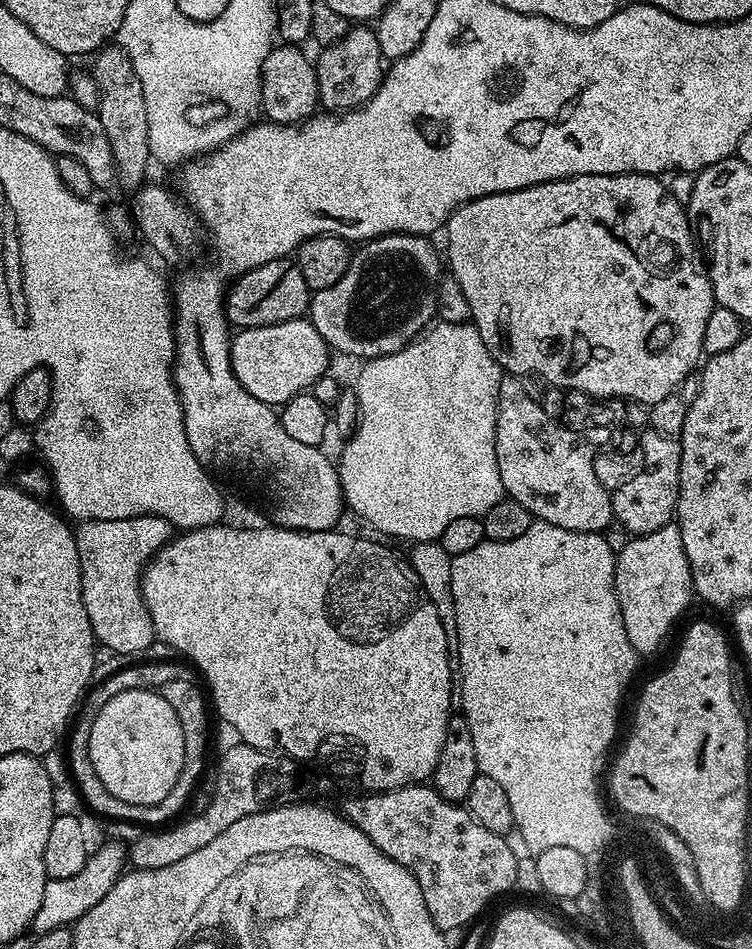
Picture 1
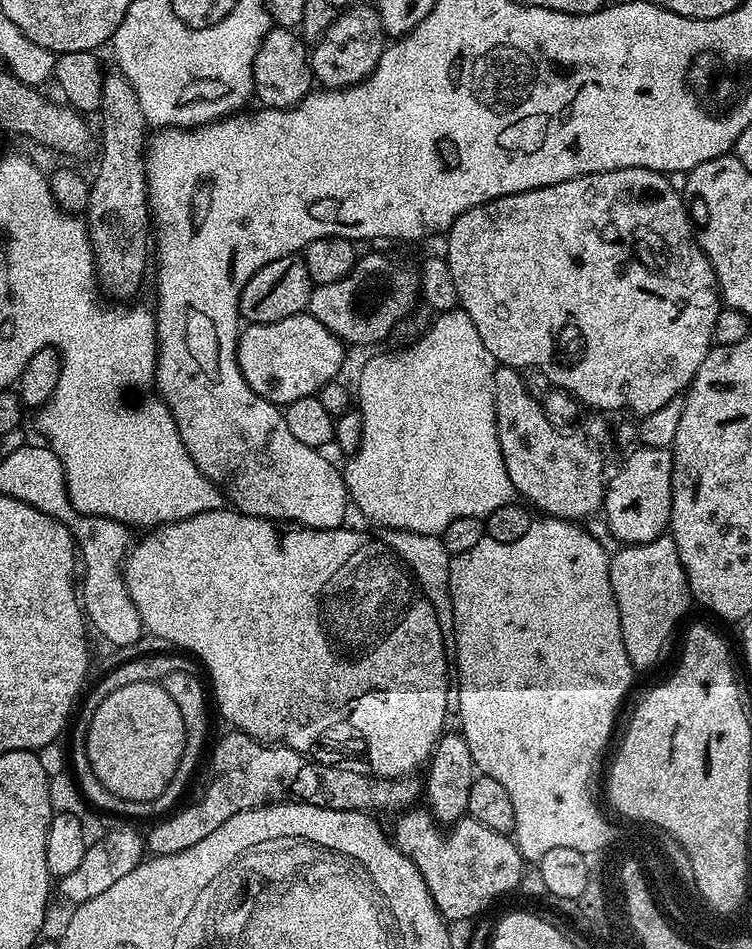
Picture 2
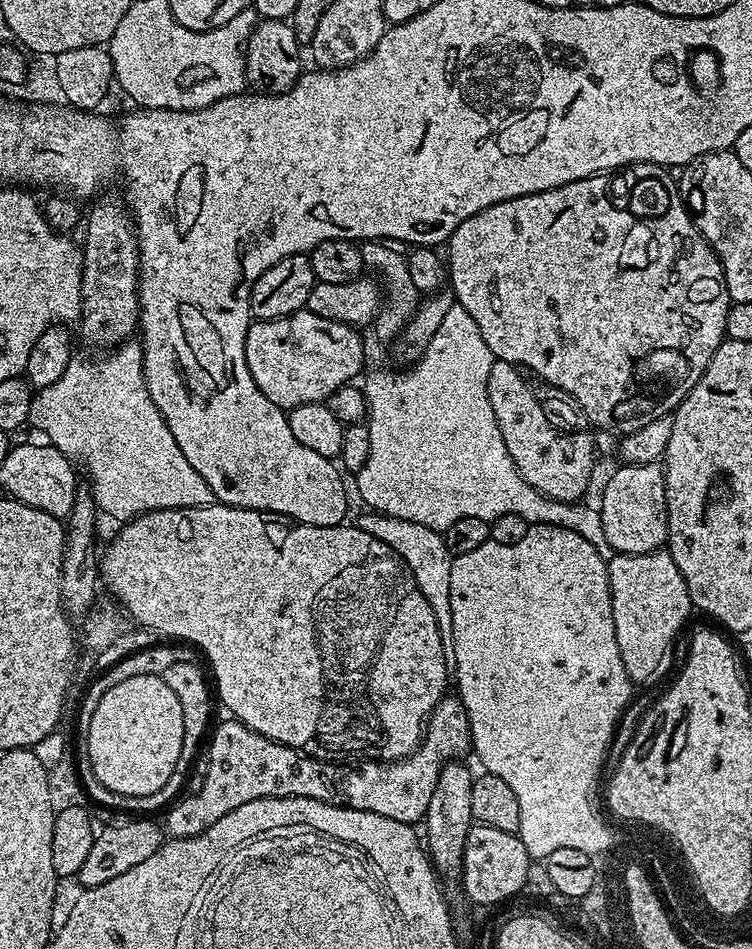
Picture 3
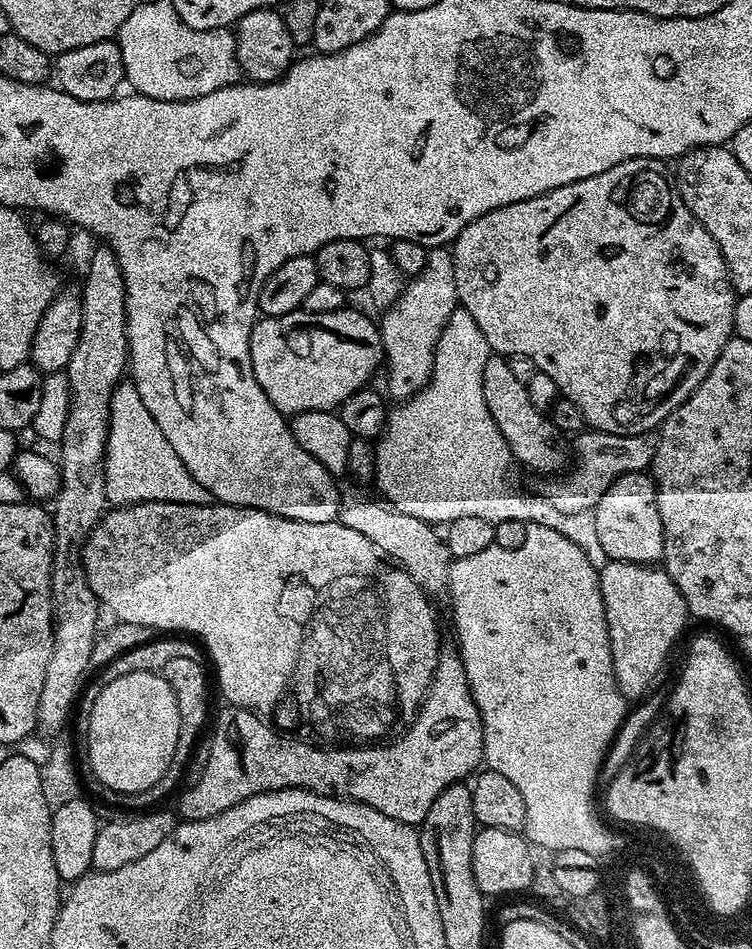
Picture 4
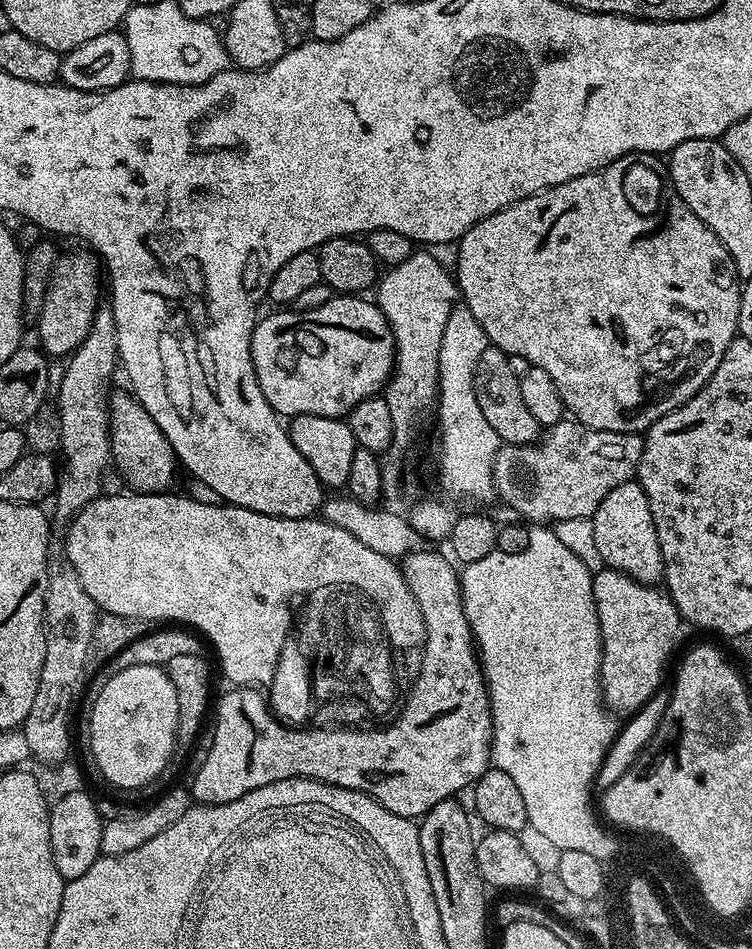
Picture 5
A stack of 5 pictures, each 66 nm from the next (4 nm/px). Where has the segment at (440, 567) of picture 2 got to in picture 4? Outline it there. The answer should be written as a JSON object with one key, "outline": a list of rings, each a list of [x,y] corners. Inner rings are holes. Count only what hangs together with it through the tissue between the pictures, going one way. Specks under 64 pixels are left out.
{"outline":[[[354,502],[341,507],[338,517],[340,523],[363,534],[374,542],[389,559],[411,573],[418,582],[421,591],[430,596],[447,589],[449,580],[449,566],[452,557],[449,554],[448,543],[445,537],[433,525],[422,519],[413,518],[408,514],[402,514],[391,505],[378,502]]]}

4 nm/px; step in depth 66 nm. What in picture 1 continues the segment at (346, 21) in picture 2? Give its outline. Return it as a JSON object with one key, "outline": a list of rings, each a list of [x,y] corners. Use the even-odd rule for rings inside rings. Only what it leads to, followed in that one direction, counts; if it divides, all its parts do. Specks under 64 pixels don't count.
{"outline":[[[352,26],[338,42],[321,47],[320,57],[315,57],[316,77],[318,78],[319,107],[332,114],[349,112],[351,108],[360,108],[380,89],[380,82],[384,79],[386,61],[382,54],[382,46],[378,46],[375,31],[368,26]]]}

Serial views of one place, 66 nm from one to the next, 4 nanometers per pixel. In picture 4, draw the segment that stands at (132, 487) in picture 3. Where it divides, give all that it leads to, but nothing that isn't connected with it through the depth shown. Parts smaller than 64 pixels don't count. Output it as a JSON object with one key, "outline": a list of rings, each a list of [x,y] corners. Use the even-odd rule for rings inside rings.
{"outline":[[[121,382],[112,393],[112,415],[108,425],[108,447],[104,458],[106,494],[109,505],[123,506],[157,500],[174,502],[178,498],[200,496],[200,483],[186,470],[182,458],[174,454],[174,446],[166,442],[166,434],[158,430],[154,414],[146,410],[142,394],[135,384]]]}

